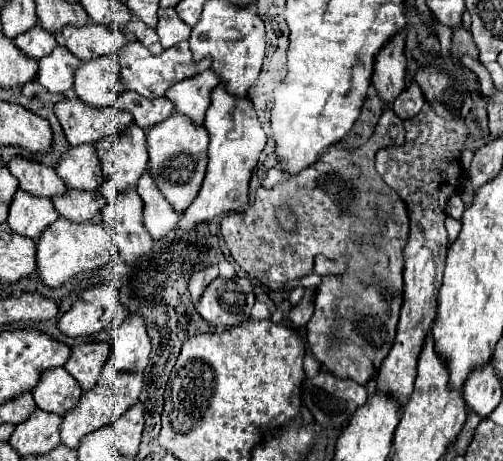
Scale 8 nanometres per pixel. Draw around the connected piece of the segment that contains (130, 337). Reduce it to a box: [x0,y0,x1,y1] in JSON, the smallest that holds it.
[106,315,150,373]

